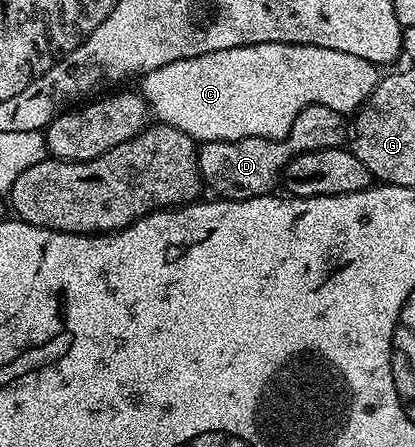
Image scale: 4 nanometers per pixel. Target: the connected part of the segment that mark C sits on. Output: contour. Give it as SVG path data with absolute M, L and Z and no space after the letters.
M258 43L257 45L238 47L237 49L217 49L213 53L205 53L201 57L185 57L181 61L161 65L161 69L153 69L148 75L142 76L141 94L148 105L150 114L158 122L168 123L173 129L181 129L181 133L185 133L190 139L194 139L200 144L237 141L249 137L284 139L289 133L289 129L293 129L293 121L297 121L297 113L301 113L301 109L305 109L309 105L325 105L329 109L344 113L358 112L363 102L369 98L375 86L379 84L380 78L381 71L376 64L365 61L361 57L353 57L353 53L341 53L337 49L314 47L308 43Z

